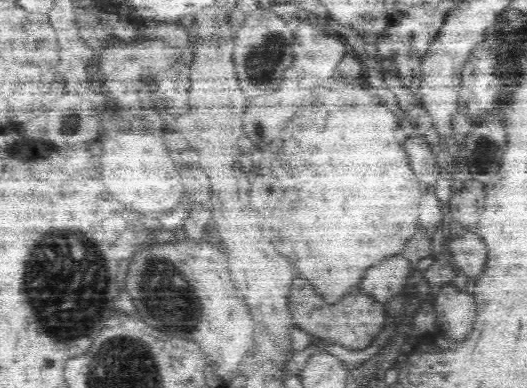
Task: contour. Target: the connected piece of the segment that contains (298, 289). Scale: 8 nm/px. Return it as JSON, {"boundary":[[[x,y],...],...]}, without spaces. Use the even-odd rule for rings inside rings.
{"boundary":[[[297,278],[293,282],[291,294],[289,294],[289,312],[295,318],[297,328],[301,328],[301,330],[305,330],[305,332],[309,332],[309,334],[313,334],[317,338],[335,342],[335,344],[351,350],[351,352],[367,348],[371,344],[371,340],[375,340],[375,336],[379,334],[379,330],[385,324],[383,304],[375,302],[371,296],[361,294],[361,292],[351,292],[347,300],[329,306],[329,304],[321,302],[321,298],[315,294],[313,286],[303,278]]]}

